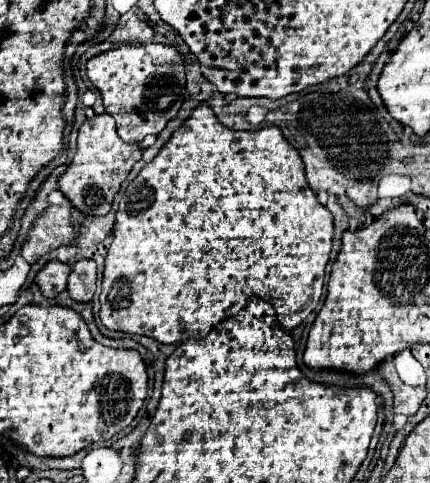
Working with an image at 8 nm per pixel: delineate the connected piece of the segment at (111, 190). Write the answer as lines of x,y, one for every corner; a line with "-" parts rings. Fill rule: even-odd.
101,114
87,118
79,128
75,158
69,164
67,172
59,178
59,190
85,216
105,216
111,210
115,194
119,192
123,180
137,160
141,160
141,148
137,144
125,144
117,136
113,116

